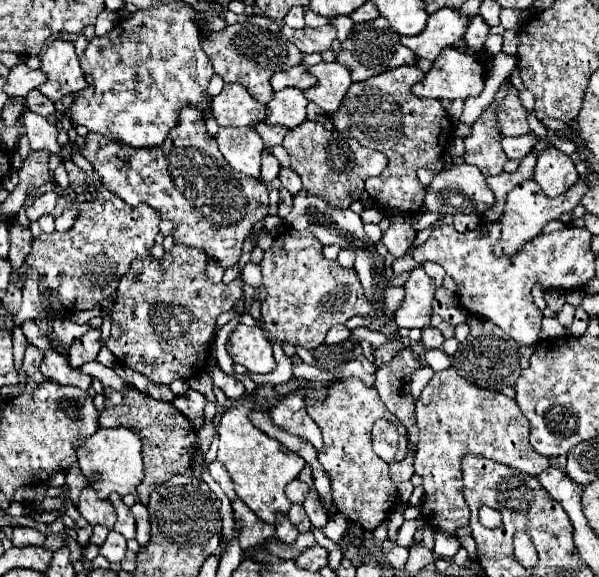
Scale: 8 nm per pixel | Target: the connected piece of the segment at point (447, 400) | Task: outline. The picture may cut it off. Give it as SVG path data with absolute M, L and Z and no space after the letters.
M454 367L434 373L428 385L422 389L416 401L416 425L418 425L418 451L414 471L424 479L424 521L438 531L456 533L468 525L470 510L464 503L461 459L468 453L504 463L526 475L540 475L550 467L550 459L536 453L530 443L530 423L522 415L514 399L472 387L456 375Z

